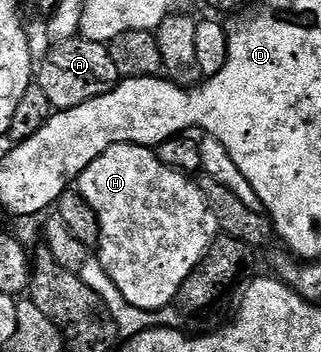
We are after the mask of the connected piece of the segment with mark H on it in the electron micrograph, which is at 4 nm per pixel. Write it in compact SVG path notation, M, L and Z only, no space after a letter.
M108 145L98 155L88 161L83 166L78 178L79 193L83 196L83 201L95 212L95 217L99 220L99 254L97 260L105 271L105 275L110 279L114 292L125 299L134 309L144 311L163 311L163 308L174 302L175 294L179 291L179 285L183 278L187 276L189 262L196 256L195 244L203 237L203 216L207 209L203 206L203 197L199 194L199 189L191 181L183 178L184 174L176 168L171 168L161 164L154 152L145 145Z

